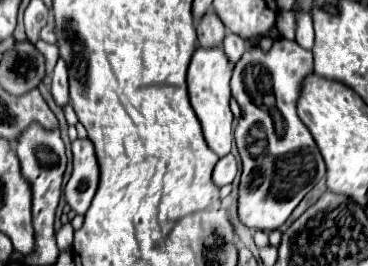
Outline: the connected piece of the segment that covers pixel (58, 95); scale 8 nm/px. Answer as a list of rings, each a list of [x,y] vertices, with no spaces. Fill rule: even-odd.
[[[58,58],[56,68],[52,72],[50,92],[58,106],[64,106],[68,102],[68,70],[66,70],[66,62],[62,62],[62,58]]]

